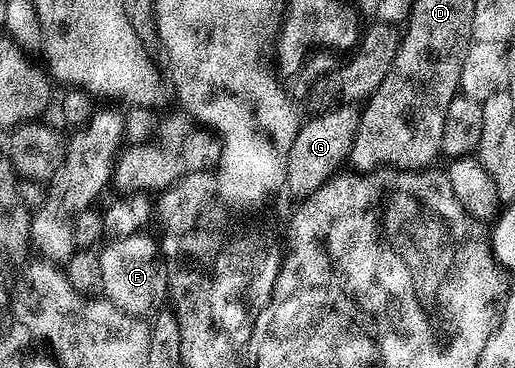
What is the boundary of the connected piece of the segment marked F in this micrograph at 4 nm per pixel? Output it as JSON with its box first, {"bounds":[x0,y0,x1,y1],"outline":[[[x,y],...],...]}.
{"bounds":[100,231,169,318],"outline":[[[142,231],[125,236],[114,236],[105,250],[100,250],[102,275],[100,288],[105,289],[104,296],[117,309],[131,314],[133,317],[148,318],[149,312],[160,303],[169,289],[169,269],[161,258],[161,249],[153,237],[148,237],[148,232]]]}

